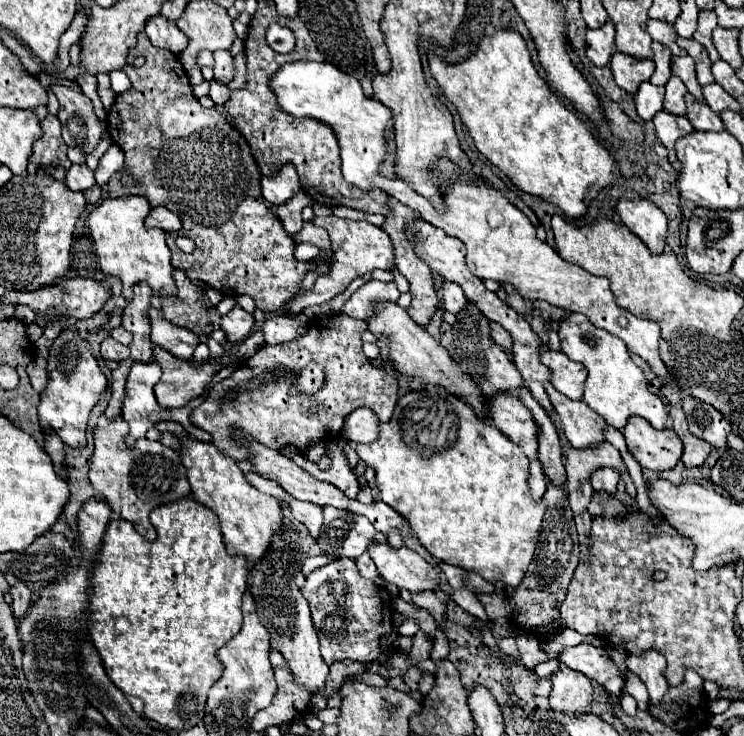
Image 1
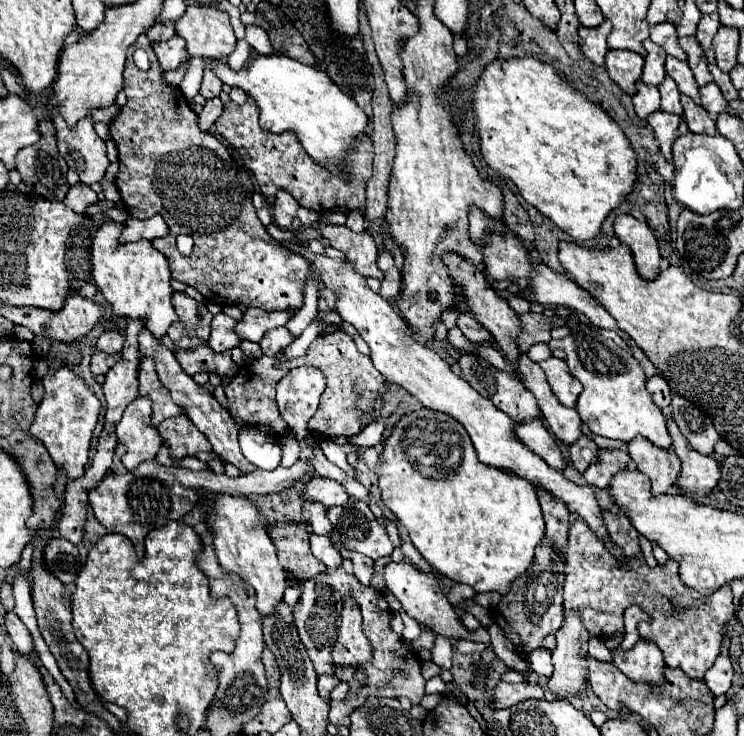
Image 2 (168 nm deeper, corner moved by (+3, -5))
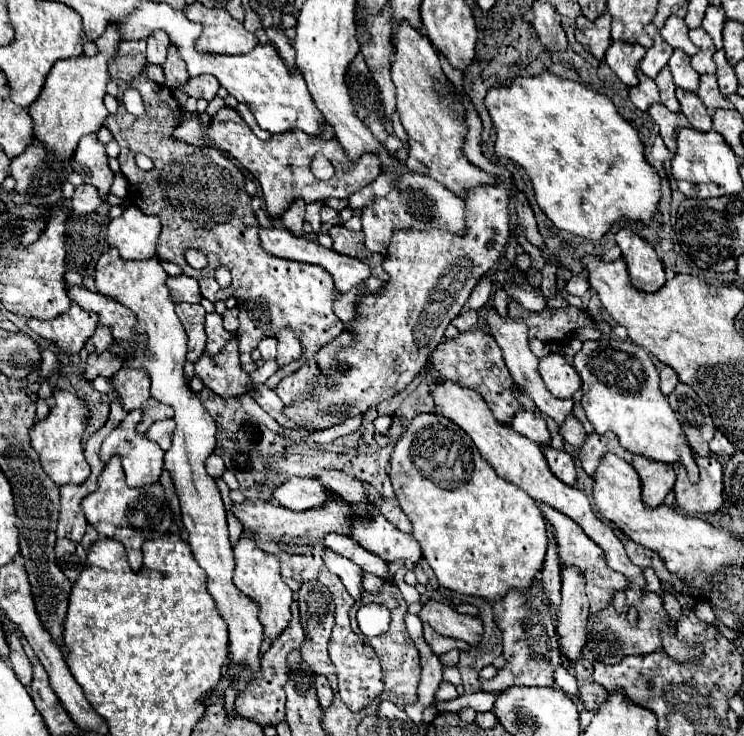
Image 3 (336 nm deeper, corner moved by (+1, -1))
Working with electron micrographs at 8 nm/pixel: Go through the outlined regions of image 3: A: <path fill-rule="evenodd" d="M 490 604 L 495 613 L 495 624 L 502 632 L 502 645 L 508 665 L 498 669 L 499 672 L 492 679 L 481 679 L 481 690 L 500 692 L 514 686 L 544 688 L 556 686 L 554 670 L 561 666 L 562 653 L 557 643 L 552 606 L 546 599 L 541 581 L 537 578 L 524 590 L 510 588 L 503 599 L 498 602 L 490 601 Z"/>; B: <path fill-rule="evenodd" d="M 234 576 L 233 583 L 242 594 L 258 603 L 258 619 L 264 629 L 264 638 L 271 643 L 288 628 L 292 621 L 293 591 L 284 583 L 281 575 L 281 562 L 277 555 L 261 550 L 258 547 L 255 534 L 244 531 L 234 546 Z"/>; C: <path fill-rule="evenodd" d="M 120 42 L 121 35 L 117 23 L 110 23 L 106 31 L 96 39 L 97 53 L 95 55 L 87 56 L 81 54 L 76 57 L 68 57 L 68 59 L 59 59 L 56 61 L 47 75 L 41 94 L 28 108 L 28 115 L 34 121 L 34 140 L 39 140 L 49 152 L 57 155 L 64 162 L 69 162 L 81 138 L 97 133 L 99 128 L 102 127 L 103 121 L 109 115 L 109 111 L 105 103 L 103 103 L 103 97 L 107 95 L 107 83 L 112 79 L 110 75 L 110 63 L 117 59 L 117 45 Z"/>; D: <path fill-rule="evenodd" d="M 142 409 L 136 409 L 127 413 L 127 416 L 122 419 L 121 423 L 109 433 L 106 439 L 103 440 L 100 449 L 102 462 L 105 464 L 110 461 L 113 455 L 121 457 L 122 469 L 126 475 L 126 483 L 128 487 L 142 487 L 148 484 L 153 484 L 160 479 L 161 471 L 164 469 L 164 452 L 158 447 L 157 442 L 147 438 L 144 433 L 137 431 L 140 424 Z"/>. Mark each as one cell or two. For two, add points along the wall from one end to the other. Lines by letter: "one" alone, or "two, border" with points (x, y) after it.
A: one
B: one
C: one
D: one

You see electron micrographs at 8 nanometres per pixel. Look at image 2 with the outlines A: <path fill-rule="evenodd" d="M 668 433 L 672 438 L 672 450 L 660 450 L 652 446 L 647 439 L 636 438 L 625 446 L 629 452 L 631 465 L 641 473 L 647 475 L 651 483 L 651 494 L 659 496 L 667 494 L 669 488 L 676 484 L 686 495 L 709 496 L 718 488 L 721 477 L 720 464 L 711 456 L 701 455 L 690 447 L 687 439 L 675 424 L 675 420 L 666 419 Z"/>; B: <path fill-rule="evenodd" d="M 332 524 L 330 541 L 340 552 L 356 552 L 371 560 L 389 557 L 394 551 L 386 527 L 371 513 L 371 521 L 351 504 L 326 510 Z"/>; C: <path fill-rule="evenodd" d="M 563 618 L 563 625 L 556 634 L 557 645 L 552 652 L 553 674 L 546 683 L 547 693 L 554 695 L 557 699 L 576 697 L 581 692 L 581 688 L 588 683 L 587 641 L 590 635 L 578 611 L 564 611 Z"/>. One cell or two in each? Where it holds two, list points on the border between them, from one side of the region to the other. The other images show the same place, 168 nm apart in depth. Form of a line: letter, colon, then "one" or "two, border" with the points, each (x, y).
A: two, border (672, 449), (680, 463), (676, 483)
B: one
C: one

